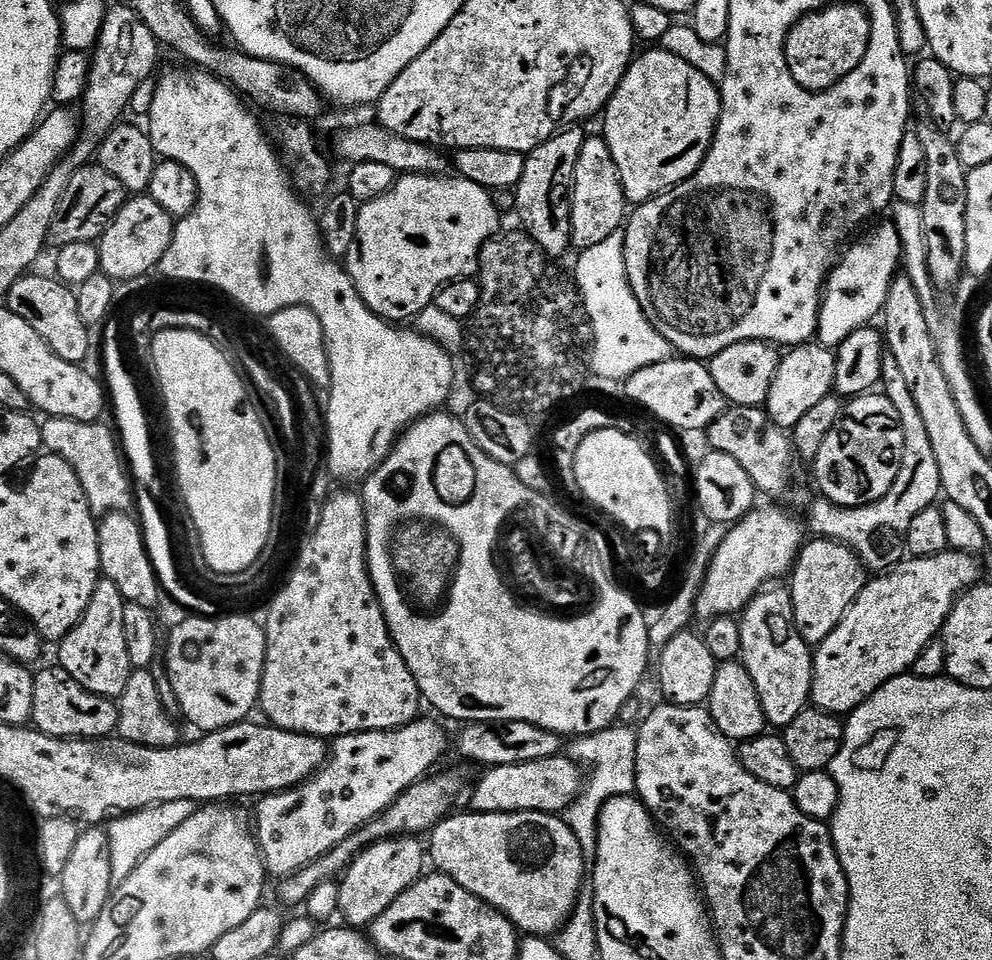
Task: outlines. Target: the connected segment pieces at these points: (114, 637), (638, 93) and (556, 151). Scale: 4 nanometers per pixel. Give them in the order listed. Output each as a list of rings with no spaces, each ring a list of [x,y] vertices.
[[[101,578],[94,586],[94,594],[90,594],[90,604],[82,614],[82,618],[59,641],[60,660],[59,667],[74,678],[86,690],[107,700],[116,700],[126,690],[126,678],[130,678],[133,666],[130,654],[126,651],[126,634],[124,632],[122,617],[126,614],[124,609],[126,601],[122,590],[114,586],[114,582]]]
[[[644,50],[628,66],[628,73],[616,88],[607,108],[602,113],[604,129],[602,135],[610,146],[614,166],[618,166],[620,181],[624,187],[624,198],[629,205],[639,206],[670,188],[677,188],[689,180],[706,158],[709,146],[720,125],[720,89],[717,81],[706,78],[702,70],[694,70],[690,62],[682,62],[674,54],[663,50]]]
[[[580,126],[565,127],[538,145],[534,151],[527,153],[521,180],[514,187],[514,212],[520,215],[519,223],[531,229],[549,252],[560,252],[561,249],[568,252],[572,242],[570,193],[574,170],[578,166],[578,154],[586,139],[586,132],[582,129]]]

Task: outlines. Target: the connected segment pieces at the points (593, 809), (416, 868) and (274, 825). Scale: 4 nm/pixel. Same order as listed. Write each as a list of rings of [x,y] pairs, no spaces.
[[[616,724],[601,732],[573,739],[567,745],[566,752],[571,759],[585,769],[592,768],[592,777],[589,780],[587,777],[580,795],[566,812],[566,819],[572,826],[572,833],[580,840],[580,847],[584,850],[592,850],[596,846],[600,807],[612,797],[631,795],[635,791],[635,733],[629,725]]]
[[[415,835],[390,836],[386,840],[377,840],[375,844],[369,844],[351,864],[348,865],[339,881],[340,905],[339,915],[344,915],[343,923],[357,930],[364,930],[372,921],[381,916],[413,882],[419,880],[425,871],[426,848],[419,844]]]
[[[417,718],[401,728],[388,732],[351,732],[348,736],[337,736],[331,741],[330,755],[324,767],[310,780],[287,788],[285,792],[273,792],[261,799],[254,816],[254,835],[264,858],[265,869],[276,878],[293,876],[300,868],[322,858],[357,829],[375,820],[396,801],[411,784],[425,779],[440,760],[440,755],[450,748],[447,736],[432,720]]]

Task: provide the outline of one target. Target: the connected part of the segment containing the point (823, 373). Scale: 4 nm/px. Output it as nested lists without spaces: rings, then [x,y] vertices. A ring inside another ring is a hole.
[[[819,342],[795,345],[780,357],[780,365],[774,374],[766,411],[768,417],[785,430],[795,429],[798,422],[822,398],[833,395],[836,386],[836,354]]]

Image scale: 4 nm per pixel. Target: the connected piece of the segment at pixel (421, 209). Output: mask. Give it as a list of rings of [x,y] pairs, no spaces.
[[[404,174],[397,179],[390,191],[386,194],[382,194],[382,198],[374,198],[370,202],[360,205],[358,226],[356,227],[356,243],[353,244],[351,250],[348,251],[346,271],[348,277],[352,280],[352,284],[358,290],[358,294],[364,300],[365,306],[384,320],[389,322],[408,322],[404,320],[410,319],[411,321],[413,318],[418,317],[424,308],[435,301],[436,291],[440,289],[441,284],[448,284],[451,280],[466,280],[475,277],[480,270],[480,251],[483,250],[484,243],[487,242],[491,236],[497,235],[498,229],[501,227],[500,219],[502,219],[502,213],[493,202],[492,193],[489,189],[481,185],[476,185],[472,181],[461,178],[453,178],[454,180],[451,180],[450,177],[451,175],[448,174],[438,176],[414,176]]]

